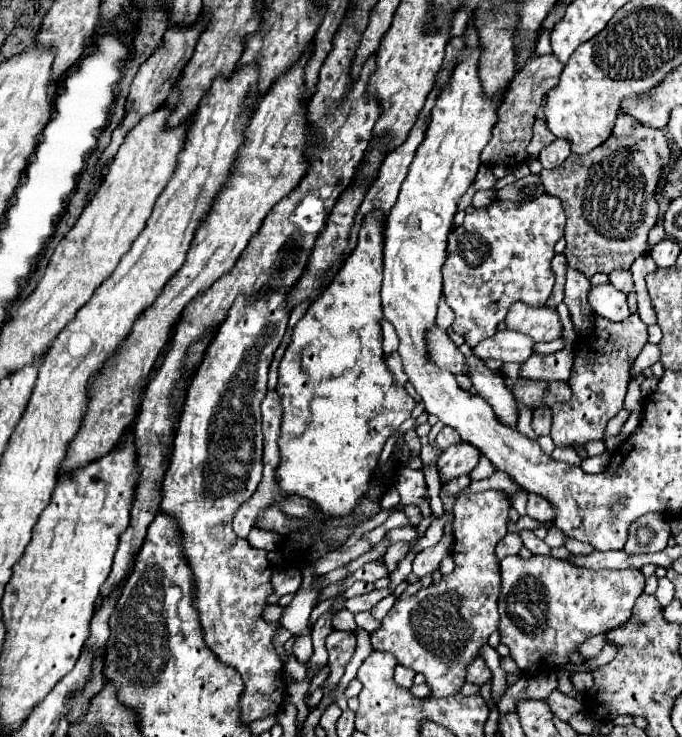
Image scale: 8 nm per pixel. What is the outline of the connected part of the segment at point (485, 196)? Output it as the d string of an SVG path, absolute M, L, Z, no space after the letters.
M489 189L489 191L477 191L473 195L473 201L471 205L477 209L477 207L485 207L485 205L491 205L491 201L495 199L495 193Z

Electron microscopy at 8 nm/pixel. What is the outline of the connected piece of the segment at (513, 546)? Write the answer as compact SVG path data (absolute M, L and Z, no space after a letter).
M507 533L495 547L495 553L497 553L497 561L501 561L503 557L507 555L517 555L519 549L523 547L521 539L519 539L519 533Z

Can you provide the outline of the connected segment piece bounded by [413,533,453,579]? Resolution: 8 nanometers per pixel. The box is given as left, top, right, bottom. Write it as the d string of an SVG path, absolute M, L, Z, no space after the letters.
M453 533L443 535L443 539L441 539L437 545L421 551L421 553L415 557L415 561L413 561L413 573L415 573L419 579L423 579L425 575L433 573L433 571L439 567L439 563L441 563L447 555L451 555L451 545L453 545Z

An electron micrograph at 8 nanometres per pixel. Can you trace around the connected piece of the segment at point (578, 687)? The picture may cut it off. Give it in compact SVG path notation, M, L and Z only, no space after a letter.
M577 671L571 675L571 683L573 683L573 689L581 693L581 691L587 691L593 687L593 677L587 671Z

